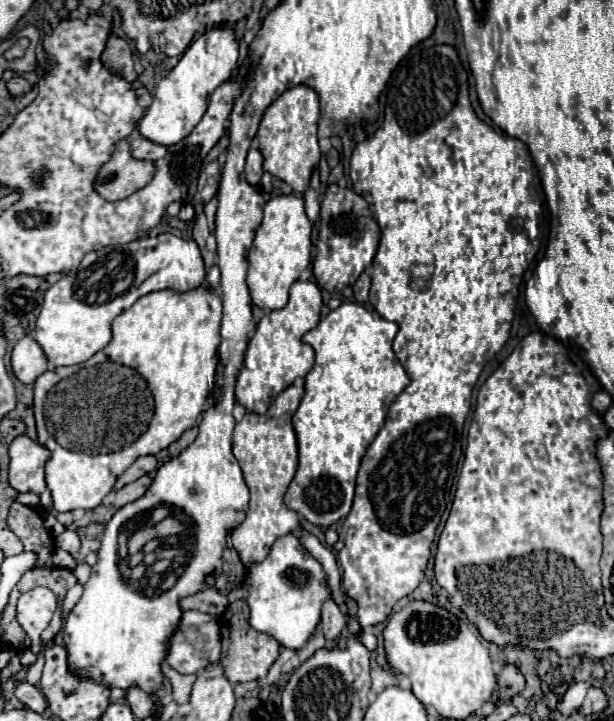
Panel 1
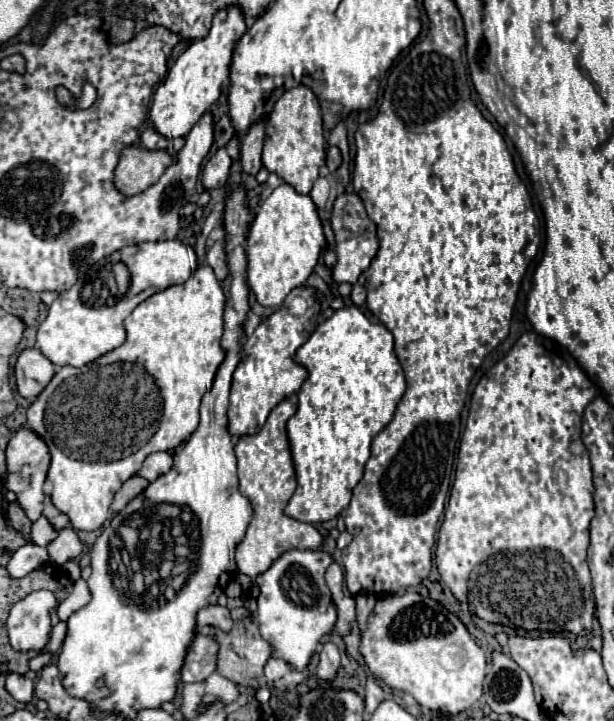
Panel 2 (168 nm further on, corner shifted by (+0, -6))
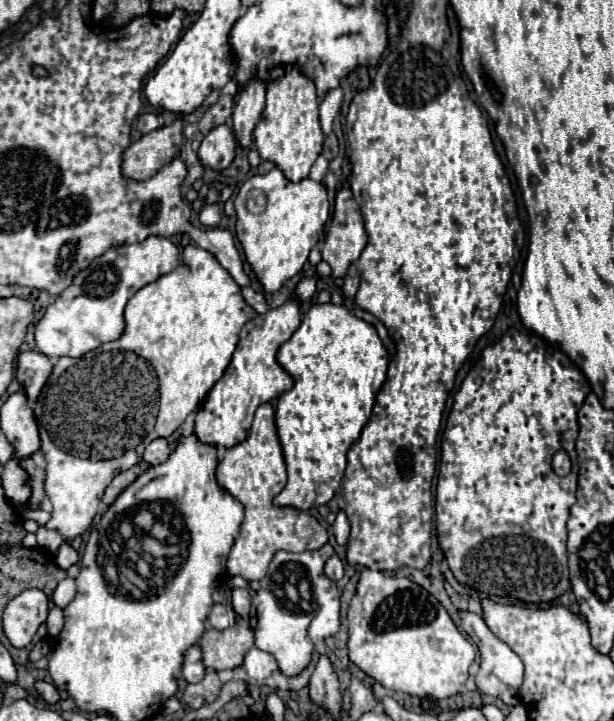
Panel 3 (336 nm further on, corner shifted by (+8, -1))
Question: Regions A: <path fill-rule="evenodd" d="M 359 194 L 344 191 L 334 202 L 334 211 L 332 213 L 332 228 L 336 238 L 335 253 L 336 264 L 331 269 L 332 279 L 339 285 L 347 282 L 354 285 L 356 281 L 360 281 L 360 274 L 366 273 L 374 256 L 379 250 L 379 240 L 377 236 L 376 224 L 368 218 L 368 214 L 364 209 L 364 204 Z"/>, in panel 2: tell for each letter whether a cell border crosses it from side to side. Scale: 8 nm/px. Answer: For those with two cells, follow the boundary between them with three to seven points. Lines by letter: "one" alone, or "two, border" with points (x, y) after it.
A: one

